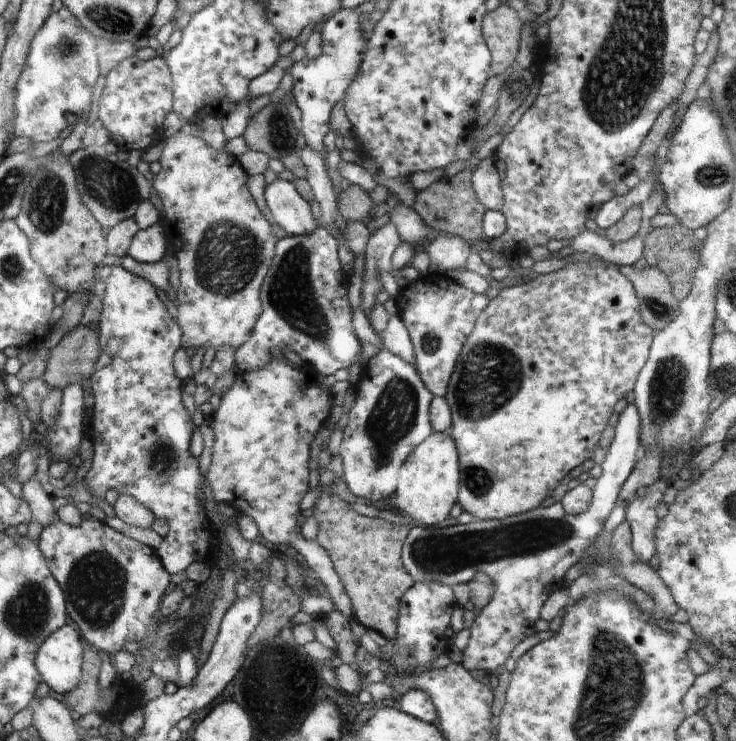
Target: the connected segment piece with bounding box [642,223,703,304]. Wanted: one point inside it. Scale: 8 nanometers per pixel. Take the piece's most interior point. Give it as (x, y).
(674, 250)

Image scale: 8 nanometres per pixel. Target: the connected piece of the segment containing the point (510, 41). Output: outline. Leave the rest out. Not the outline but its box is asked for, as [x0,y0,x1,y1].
[485,4,523,75]

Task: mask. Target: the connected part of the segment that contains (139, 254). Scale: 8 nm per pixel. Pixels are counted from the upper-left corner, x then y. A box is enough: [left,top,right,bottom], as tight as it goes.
[129,224,168,263]

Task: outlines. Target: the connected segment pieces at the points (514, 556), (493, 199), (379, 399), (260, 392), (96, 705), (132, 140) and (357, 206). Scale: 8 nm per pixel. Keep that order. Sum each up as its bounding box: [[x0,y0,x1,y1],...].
[[402,404,641,675],[471,157,504,211],[339,343,433,505],[206,355,354,622],[61,644,147,716],[94,56,175,153],[337,185,373,221]]

